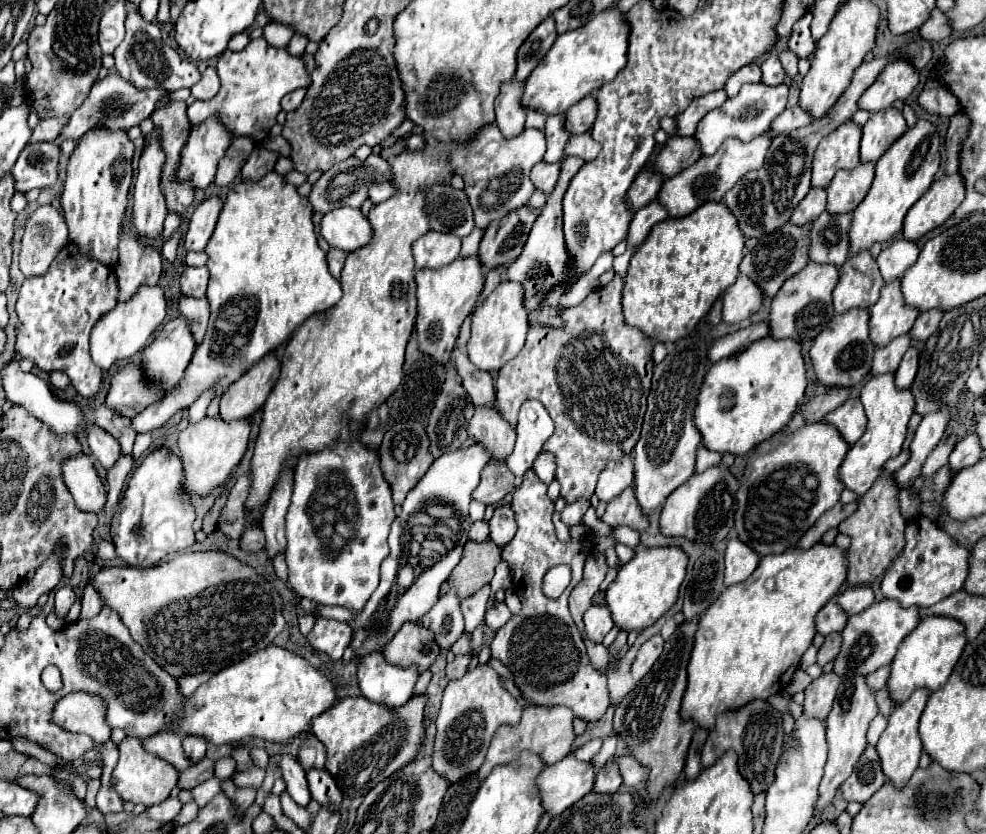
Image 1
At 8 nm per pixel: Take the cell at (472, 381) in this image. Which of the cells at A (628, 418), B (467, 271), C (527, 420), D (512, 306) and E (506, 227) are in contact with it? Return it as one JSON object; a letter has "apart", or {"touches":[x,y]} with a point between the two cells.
{"A":{"touches":[495,392]},"B":{"touches":[450,354]},"C":"apart","D":{"touches":[474,363]},"E":"apart"}

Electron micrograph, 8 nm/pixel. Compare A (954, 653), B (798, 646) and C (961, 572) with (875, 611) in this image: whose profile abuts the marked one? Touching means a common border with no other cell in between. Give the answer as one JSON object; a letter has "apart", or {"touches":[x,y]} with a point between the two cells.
{"A":{"touches":[902,640]},"B":"apart","C":{"touches":[901,604]}}

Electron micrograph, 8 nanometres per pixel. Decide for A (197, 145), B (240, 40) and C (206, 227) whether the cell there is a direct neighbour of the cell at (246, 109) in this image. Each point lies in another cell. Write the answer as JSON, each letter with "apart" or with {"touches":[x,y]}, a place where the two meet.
{"A":{"touches":[220,120]},"B":{"touches":[239,50]},"C":"apart"}

